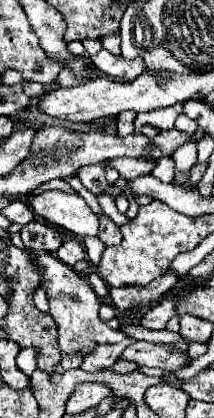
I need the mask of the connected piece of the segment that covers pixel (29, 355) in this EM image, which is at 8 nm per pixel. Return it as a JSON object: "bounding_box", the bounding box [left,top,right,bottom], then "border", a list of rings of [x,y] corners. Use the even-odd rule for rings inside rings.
{"bounding_box":[16,347,38,375],"border":[[[26,347],[26,349],[20,351],[16,363],[18,363],[18,367],[20,367],[22,371],[26,371],[28,375],[32,375],[32,371],[36,369],[36,357],[38,357],[38,349],[34,349],[34,347],[28,349],[28,347]]]}

